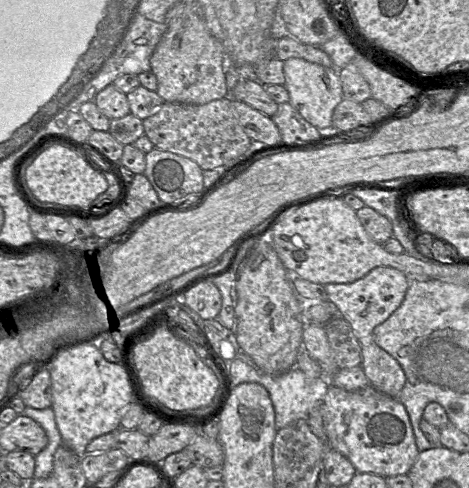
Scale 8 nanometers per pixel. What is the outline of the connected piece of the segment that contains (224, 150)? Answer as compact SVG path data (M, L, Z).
M230 96L204 105L164 103L143 120L144 135L155 148L169 151L196 162L202 170L230 164L254 144L240 125Z

